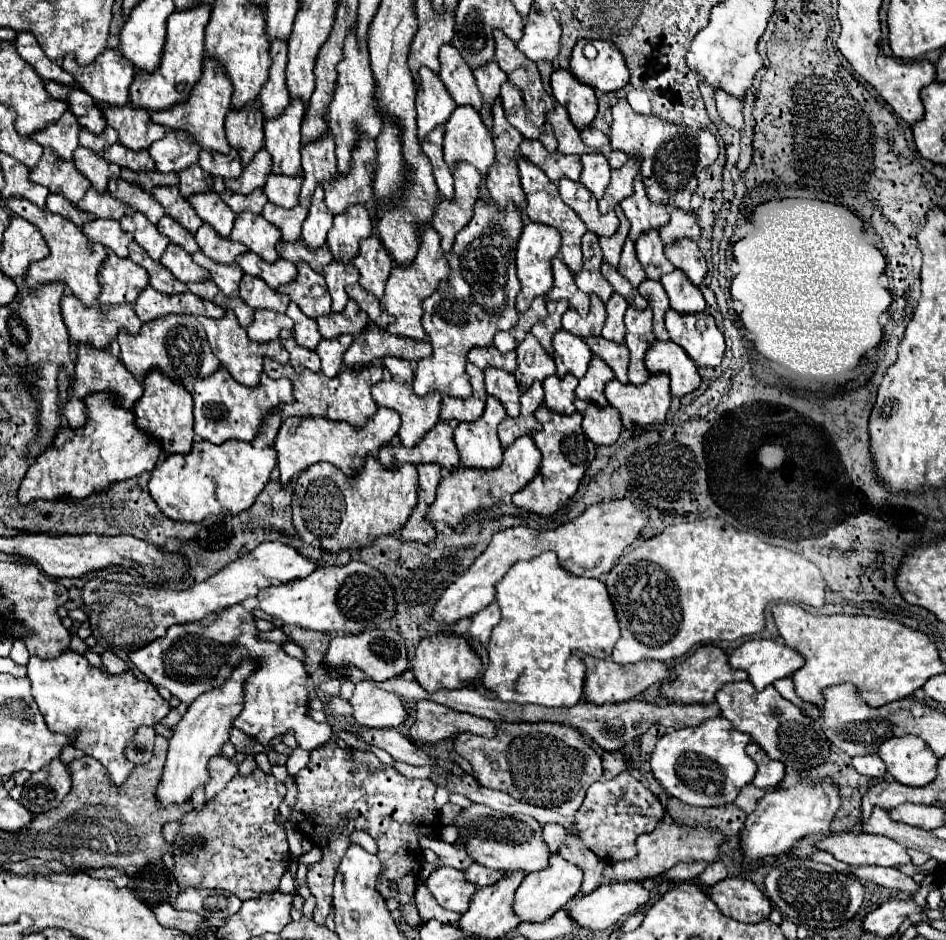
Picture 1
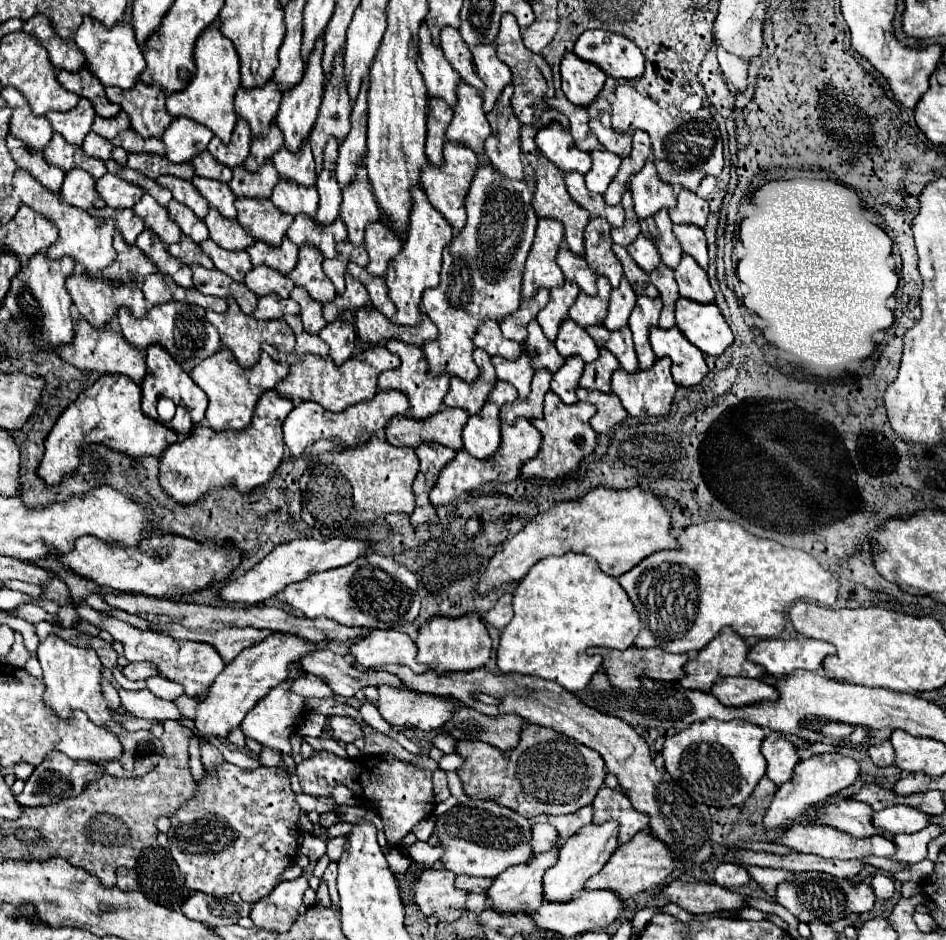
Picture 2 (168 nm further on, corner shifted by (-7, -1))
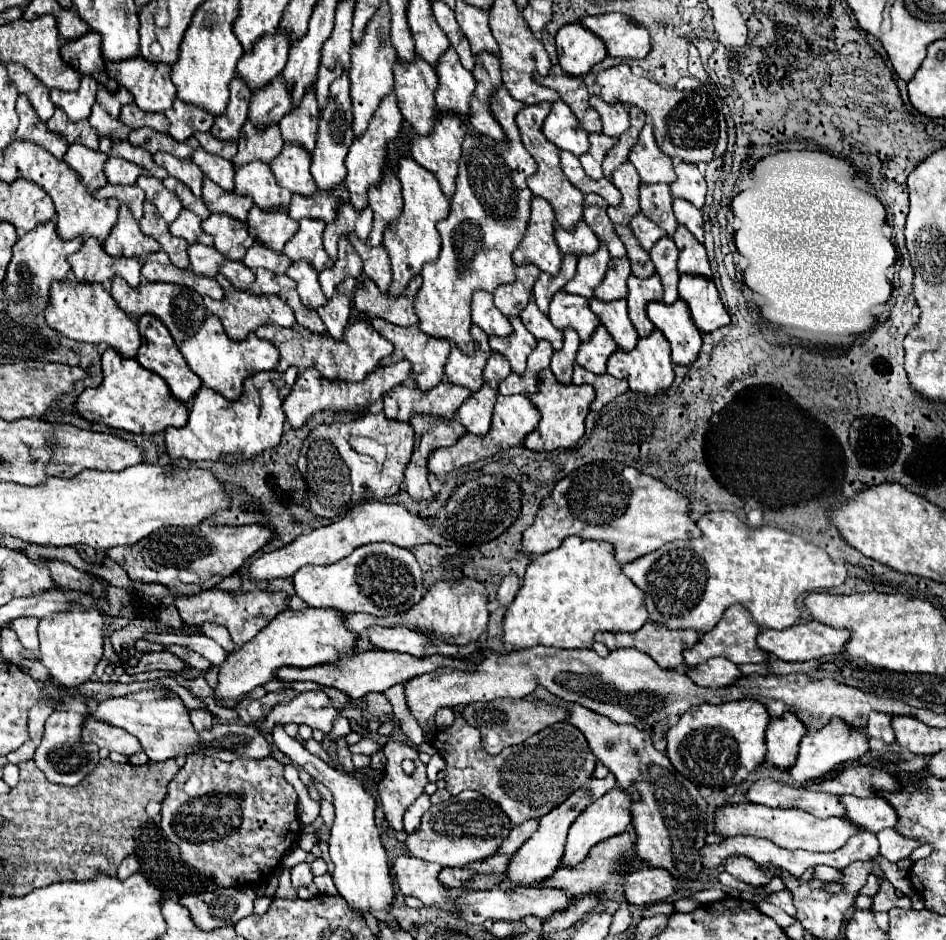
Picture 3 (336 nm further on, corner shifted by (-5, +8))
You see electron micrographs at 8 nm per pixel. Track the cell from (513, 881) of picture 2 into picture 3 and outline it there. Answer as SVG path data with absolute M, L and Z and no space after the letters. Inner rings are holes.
M586 788L576 790L566 802L562 802L560 806L556 806L556 810L548 812L544 818L538 820L538 830L536 834L532 834L522 846L520 850L512 856L512 862L508 866L508 878L512 884L528 884L528 886L536 886L540 884L544 878L548 878L548 874L552 874L556 870L556 866L560 864L562 856L564 856L564 844L566 844L566 834L570 824L578 818L578 814L590 804L590 794Z

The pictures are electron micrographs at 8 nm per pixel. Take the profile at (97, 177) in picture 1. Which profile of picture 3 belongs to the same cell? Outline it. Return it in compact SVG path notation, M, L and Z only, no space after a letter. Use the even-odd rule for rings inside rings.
M94 104L94 106L92 106L92 114L90 114L88 120L90 120L90 124L98 130L100 136L112 134L112 132L116 132L116 128L124 126L118 118L112 118L100 104Z

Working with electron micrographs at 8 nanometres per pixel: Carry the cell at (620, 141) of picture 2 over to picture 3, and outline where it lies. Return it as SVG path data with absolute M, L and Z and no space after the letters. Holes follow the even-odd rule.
M590 96L590 104L598 110L602 124L604 124L604 134L608 136L620 136L624 130L628 130L630 126L630 118L628 118L628 108L622 102L614 102L608 104L604 102L600 96Z

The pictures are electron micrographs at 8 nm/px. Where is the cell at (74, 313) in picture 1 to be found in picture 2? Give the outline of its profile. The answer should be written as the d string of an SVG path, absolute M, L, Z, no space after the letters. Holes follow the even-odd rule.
M78 271L66 281L66 289L80 315L94 329L104 329L122 307L136 319L146 317L146 301L140 287L122 287L122 291L114 291L114 287L102 283L102 277L86 279L86 275Z

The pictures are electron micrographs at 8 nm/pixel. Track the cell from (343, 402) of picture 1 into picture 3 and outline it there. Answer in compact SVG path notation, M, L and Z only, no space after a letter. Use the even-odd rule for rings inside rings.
M364 320L350 322L340 342L336 342L328 332L316 334L300 324L294 324L290 328L282 328L278 324L260 326L256 330L256 336L262 340L270 340L278 348L280 352L280 362L276 366L278 372L286 372L290 366L296 366L300 372L306 368L316 368L328 380L346 380L346 382L360 382L368 372L372 372L378 366L378 362L384 356L392 354L394 350L394 346L386 338L376 334L376 330Z

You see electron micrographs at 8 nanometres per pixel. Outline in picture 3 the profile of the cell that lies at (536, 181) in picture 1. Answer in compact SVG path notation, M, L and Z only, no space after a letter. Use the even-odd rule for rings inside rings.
M540 102L540 104L534 104L534 106L526 106L526 108L522 108L516 114L516 124L520 128L520 138L522 138L524 148L532 154L532 158L538 164L536 174L532 174L528 178L528 188L532 190L534 196L540 196L540 198L550 202L550 206L554 208L556 220L558 220L558 224L562 228L572 230L572 226L578 220L582 220L582 200L584 200L584 194L574 184L570 184L570 180L564 176L564 172L560 168L560 150L542 132L542 124L544 124L546 116L550 114L550 108L552 108L552 102Z

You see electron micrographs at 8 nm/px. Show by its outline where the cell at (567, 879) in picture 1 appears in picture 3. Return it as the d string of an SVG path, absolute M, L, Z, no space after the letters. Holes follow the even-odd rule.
M612 788L608 794L604 794L602 798L594 800L590 806L586 806L586 810L574 820L574 824L570 826L570 832L568 832L568 842L566 842L566 852L564 852L564 858L562 862L568 864L568 866L574 866L576 862L582 862L590 848L596 846L598 842L610 838L610 836L616 836L616 834L622 834L628 824L632 822L632 814L630 814L630 804L640 800L640 794L636 790L622 790L622 788Z

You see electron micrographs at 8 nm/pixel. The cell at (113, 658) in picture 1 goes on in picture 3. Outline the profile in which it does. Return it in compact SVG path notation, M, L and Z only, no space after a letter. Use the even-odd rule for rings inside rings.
M168 650L148 652L148 654L142 654L142 658L136 666L126 668L126 674L134 676L134 674L140 674L140 672L150 672L150 670L164 670L164 672L174 672L176 674L176 672L188 670L188 664Z

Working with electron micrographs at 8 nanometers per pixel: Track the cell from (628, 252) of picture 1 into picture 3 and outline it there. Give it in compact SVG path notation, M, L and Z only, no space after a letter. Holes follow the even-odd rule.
M638 212L632 218L630 228L634 230L634 234L636 234L636 238L638 238L638 242L642 244L644 250L650 250L662 236L666 236L666 232L658 224L654 224L648 216L644 216L642 212Z

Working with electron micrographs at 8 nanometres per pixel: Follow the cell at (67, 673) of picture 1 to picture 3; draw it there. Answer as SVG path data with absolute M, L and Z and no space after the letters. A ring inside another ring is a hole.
M70 606L66 614L48 614L40 618L40 662L52 672L52 678L62 686L78 686L86 682L102 658L104 618L98 610Z

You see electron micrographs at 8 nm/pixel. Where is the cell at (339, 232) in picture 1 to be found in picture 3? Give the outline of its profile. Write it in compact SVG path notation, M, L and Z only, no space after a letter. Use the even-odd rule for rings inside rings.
M392 90L384 96L380 106L376 108L376 114L372 116L372 122L368 124L366 132L362 136L358 136L354 140L354 144L350 146L350 152L348 152L348 158L346 158L346 168L348 168L346 186L350 190L350 202L356 206L356 210L362 210L362 208L368 206L368 188L372 184L380 182L380 178L382 178L382 168L386 164L386 146L398 134L400 122L402 122L402 114L398 110L396 94Z

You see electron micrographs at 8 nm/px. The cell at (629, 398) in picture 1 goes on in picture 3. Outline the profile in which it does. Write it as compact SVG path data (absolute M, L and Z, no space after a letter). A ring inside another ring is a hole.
M654 328L650 336L638 340L638 344L636 344L634 350L624 352L624 350L618 348L618 350L608 358L608 374L612 374L612 376L620 374L620 378L626 378L626 380L628 380L630 390L646 392L646 394L650 394L650 396L654 396L656 392L668 390L670 384L672 384L672 380L674 380L674 370L672 370L668 340L664 338L664 334L662 334L658 328Z

